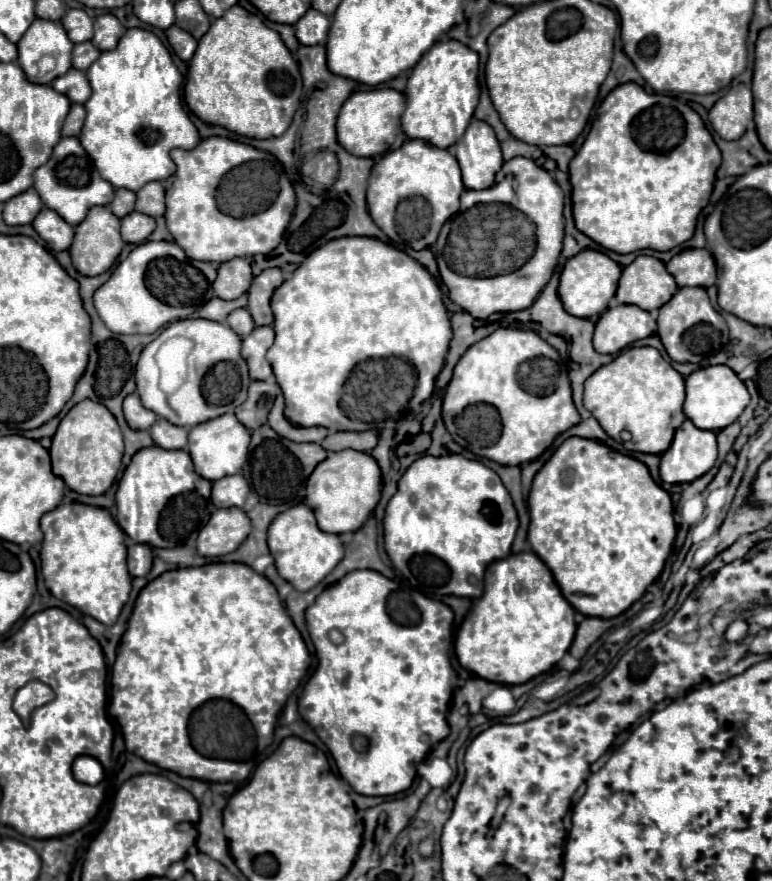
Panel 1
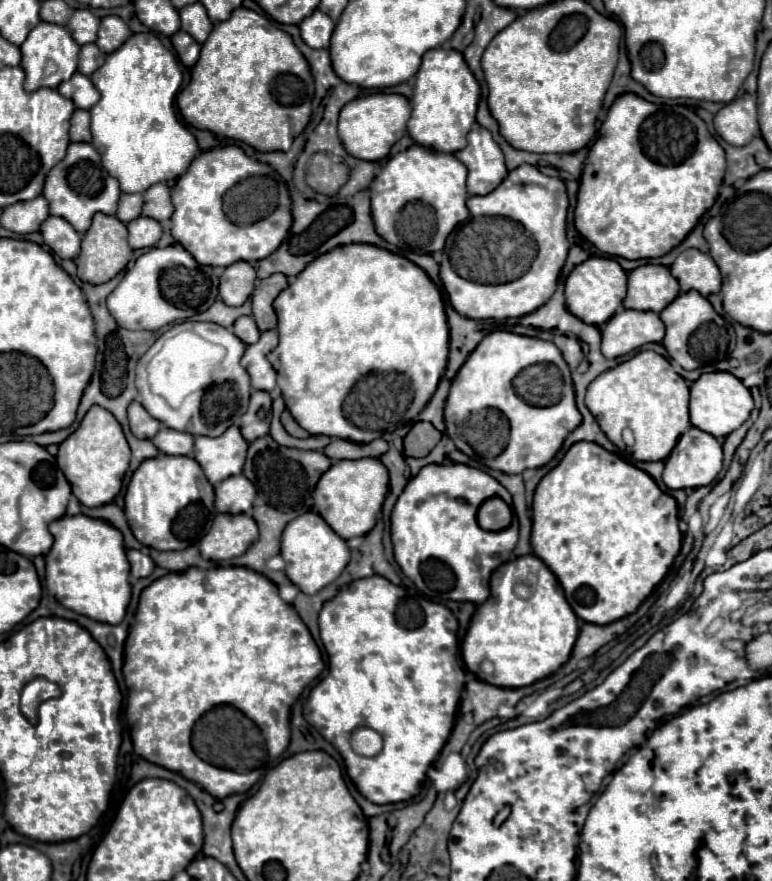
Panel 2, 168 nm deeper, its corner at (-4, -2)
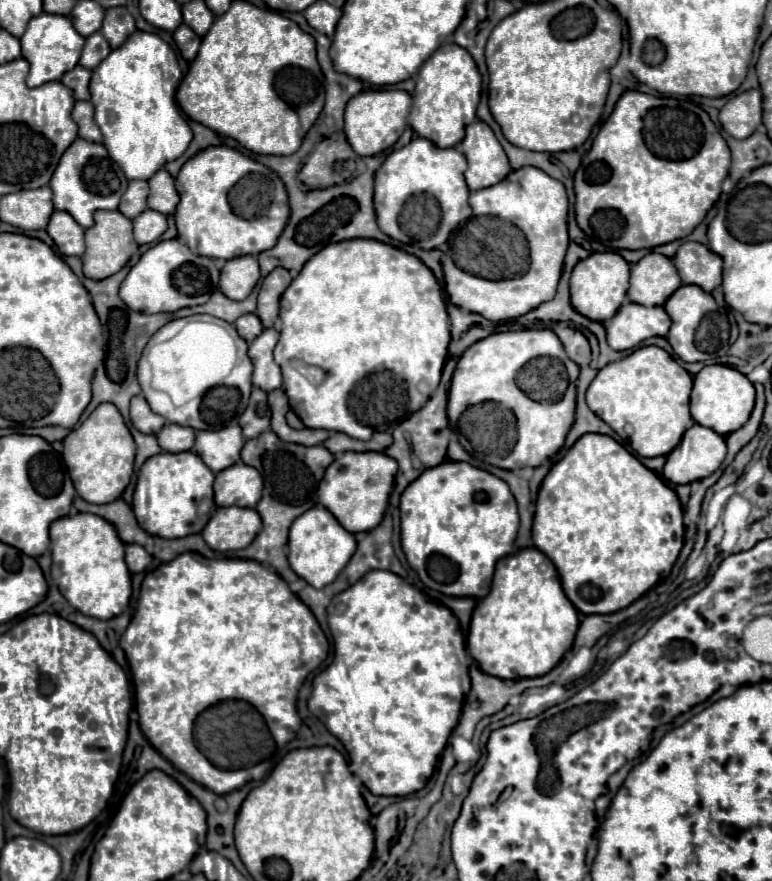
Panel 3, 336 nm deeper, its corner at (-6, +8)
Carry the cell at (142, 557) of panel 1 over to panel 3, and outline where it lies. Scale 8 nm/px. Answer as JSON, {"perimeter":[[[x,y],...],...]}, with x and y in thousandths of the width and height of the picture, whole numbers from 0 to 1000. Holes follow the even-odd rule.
{"perimeter":[[[166,617],[163,620],[163,640],[168,649],[184,649],[189,642],[197,638],[197,631],[179,617]]]}

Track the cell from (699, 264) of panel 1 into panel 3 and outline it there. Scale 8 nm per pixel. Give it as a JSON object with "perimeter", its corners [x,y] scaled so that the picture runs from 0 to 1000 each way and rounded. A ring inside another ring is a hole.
{"perimeter":[[[886,275],[873,291],[873,302],[883,322],[902,322],[912,331],[935,322],[935,293],[907,275]]]}

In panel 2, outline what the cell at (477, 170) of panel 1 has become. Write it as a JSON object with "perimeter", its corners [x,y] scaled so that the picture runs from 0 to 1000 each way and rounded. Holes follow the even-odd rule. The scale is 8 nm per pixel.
{"perimeter":[[[619,141],[606,150],[606,166],[591,177],[606,191],[606,220],[635,220],[658,198],[650,170],[635,148]]]}

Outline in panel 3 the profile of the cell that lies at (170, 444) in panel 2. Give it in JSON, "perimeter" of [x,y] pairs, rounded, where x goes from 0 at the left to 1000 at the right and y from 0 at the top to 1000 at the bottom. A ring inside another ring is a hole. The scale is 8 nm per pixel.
{"perimeter":[[[215,481],[205,493],[205,504],[212,513],[220,513],[220,515],[231,515],[231,513],[241,513],[251,506],[251,488],[249,486],[241,486],[241,484],[231,484],[231,481]]]}

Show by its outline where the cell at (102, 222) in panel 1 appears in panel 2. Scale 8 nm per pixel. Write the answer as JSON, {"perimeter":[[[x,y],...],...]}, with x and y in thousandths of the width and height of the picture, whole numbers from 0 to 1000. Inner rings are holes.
{"perimeter":[[[132,241],[122,243],[119,257],[106,270],[104,291],[96,295],[101,302],[101,316],[114,322],[132,322],[145,318],[168,295],[171,281],[166,279],[166,261],[150,245],[137,245]]]}

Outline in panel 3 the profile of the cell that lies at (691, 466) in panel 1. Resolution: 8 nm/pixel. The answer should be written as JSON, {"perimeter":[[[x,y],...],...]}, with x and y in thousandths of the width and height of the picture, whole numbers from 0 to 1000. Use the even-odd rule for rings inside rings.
{"perimeter":[[[899,481],[863,520],[858,540],[870,549],[894,549],[925,538],[940,518],[938,495]]]}

